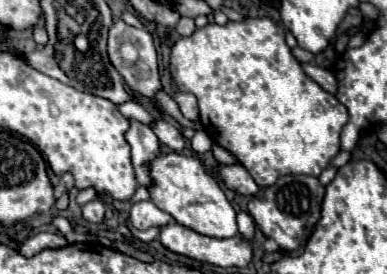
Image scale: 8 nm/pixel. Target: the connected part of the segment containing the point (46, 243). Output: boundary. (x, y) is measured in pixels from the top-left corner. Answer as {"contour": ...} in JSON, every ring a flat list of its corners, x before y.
{"contour":[[38,233,30,239,24,241,24,245,20,245,18,253,24,255,24,257,34,257,36,253,44,251,44,249,60,249,60,247,66,247,66,239,58,233]]}

